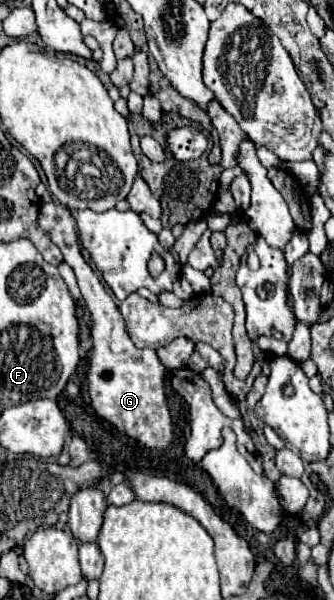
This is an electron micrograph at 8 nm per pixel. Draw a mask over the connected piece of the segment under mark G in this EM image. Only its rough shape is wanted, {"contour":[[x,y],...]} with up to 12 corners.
{"contour":[[71,211],[39,225],[93,317],[85,379],[99,417],[149,449],[173,443],[163,363],[129,339],[81,255]]}

